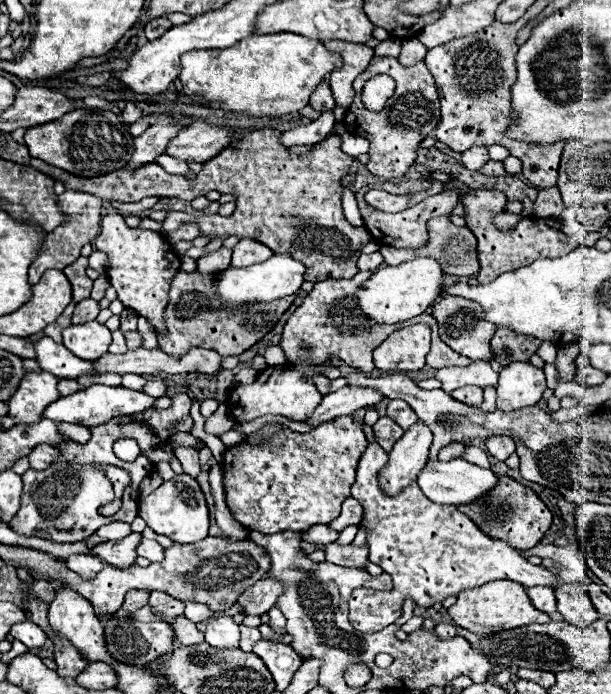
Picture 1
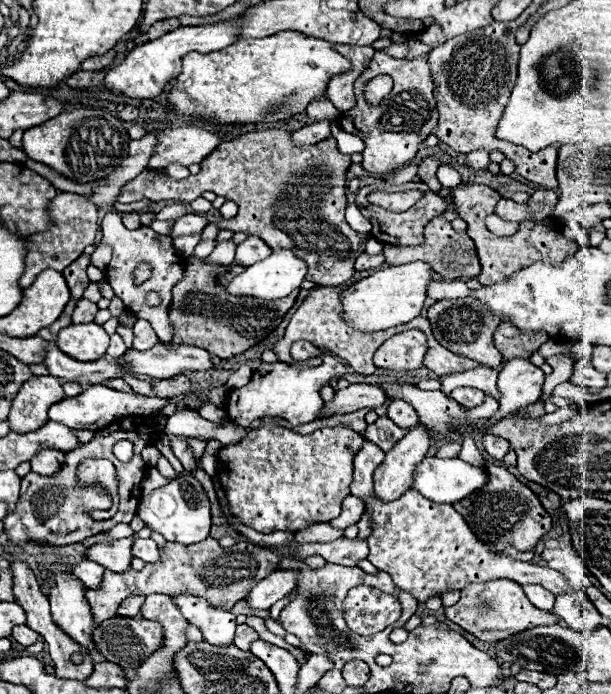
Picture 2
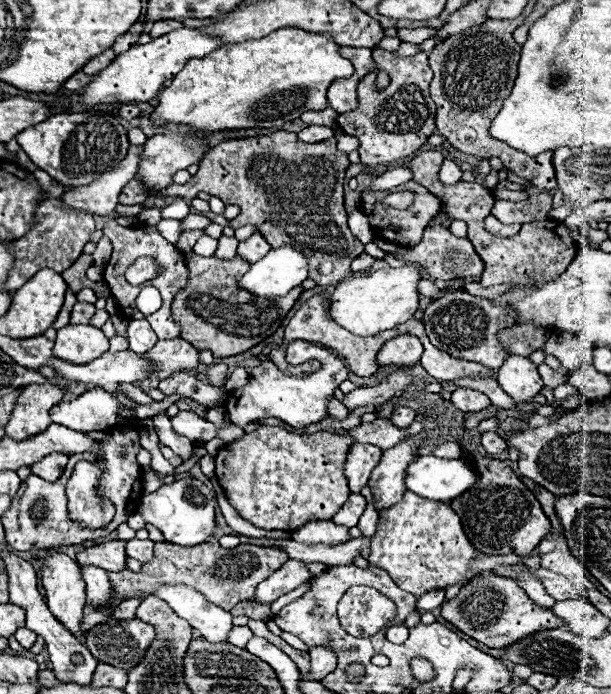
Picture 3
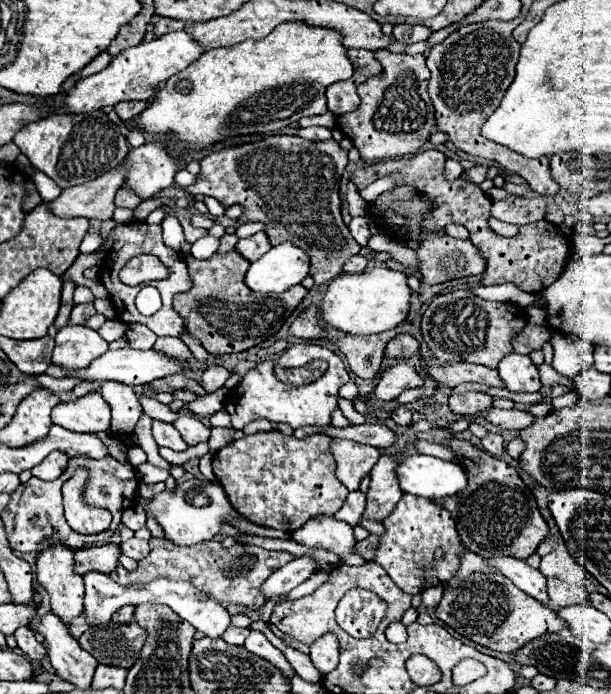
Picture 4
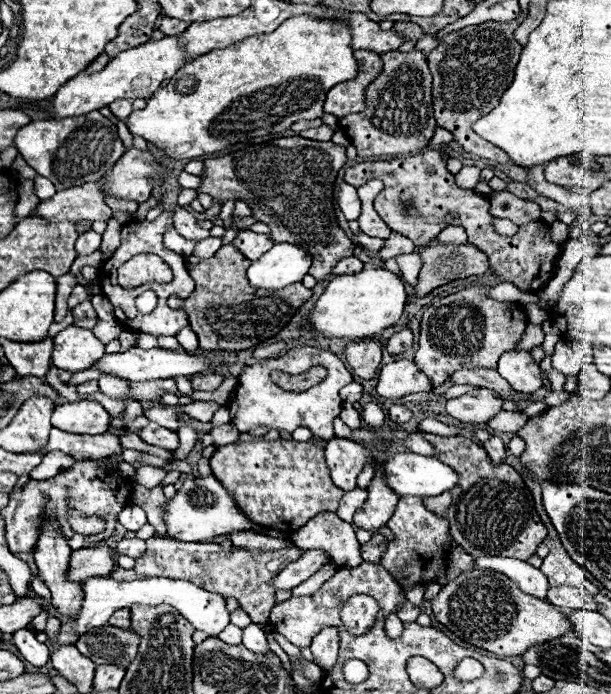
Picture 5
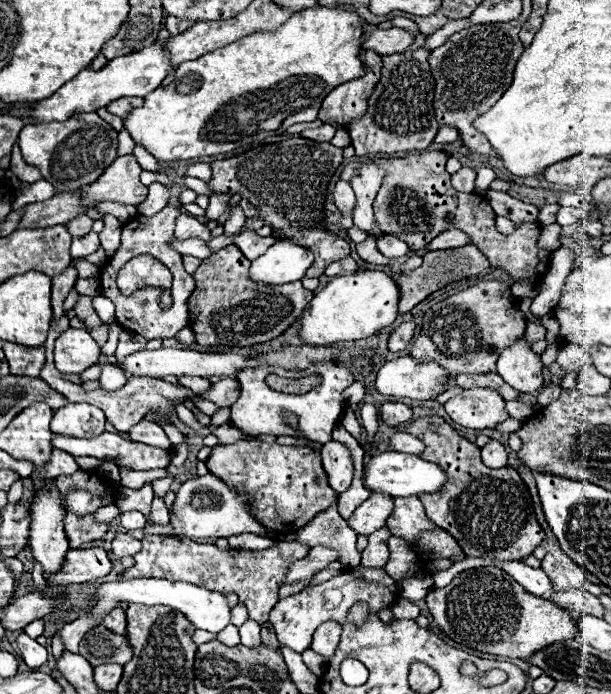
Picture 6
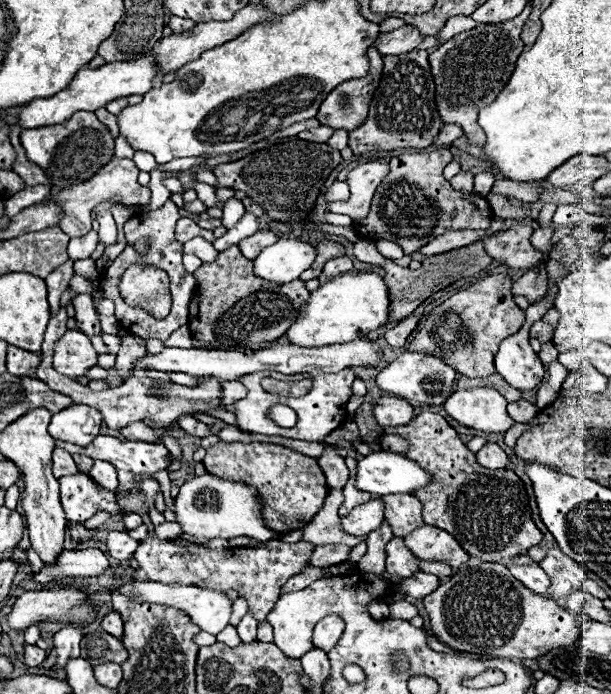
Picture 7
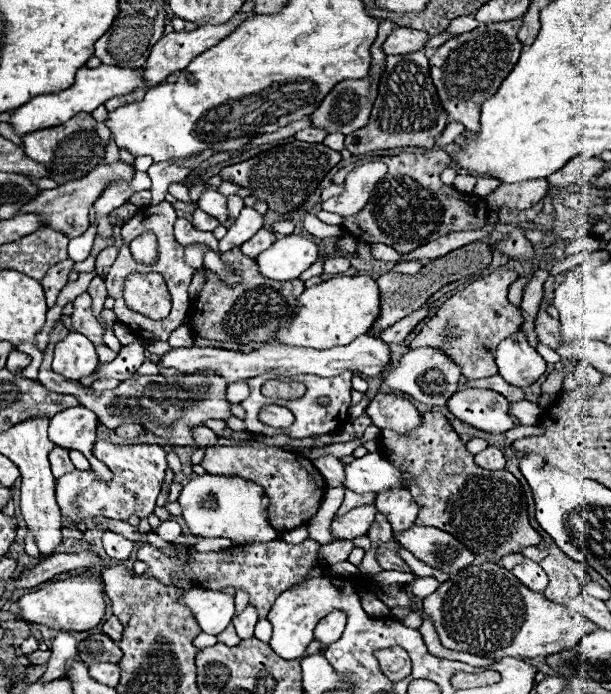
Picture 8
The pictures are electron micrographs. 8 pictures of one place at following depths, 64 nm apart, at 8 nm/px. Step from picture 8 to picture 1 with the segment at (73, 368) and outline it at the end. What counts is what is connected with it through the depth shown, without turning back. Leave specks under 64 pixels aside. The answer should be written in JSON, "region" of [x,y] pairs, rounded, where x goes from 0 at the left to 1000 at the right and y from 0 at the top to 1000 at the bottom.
{"region":[[[157,461],[111,470],[101,476],[105,501],[115,501],[115,507],[134,519],[160,519],[177,507],[180,493],[180,476],[170,467],[160,467]]]}

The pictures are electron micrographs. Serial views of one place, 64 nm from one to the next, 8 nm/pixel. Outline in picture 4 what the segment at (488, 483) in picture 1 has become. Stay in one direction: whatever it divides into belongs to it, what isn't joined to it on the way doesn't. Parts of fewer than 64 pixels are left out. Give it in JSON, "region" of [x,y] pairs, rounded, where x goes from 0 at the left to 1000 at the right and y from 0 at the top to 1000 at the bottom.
{"region":[[[694,654],[661,657],[648,671],[655,706],[687,718],[743,715],[763,703],[763,683],[750,669]]]}

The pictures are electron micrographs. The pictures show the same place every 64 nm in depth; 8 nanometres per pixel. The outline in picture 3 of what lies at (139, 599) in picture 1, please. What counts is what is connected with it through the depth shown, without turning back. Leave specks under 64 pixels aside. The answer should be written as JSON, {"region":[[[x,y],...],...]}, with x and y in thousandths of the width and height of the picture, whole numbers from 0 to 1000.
{"region":[[[223,862],[203,865],[203,867],[187,879],[183,890],[190,890],[190,893],[216,893],[216,890],[223,890],[223,876],[226,876],[226,870],[229,870],[229,865],[223,865]]]}

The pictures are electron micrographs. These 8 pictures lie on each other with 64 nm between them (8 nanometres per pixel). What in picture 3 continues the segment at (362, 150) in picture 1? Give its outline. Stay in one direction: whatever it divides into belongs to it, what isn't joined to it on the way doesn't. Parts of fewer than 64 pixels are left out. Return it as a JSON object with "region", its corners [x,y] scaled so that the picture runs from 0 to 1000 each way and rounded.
{"region":[[[553,193],[550,199],[553,199],[553,216],[560,216],[566,222],[586,213],[586,202],[576,199],[576,196],[570,196],[570,193]]]}

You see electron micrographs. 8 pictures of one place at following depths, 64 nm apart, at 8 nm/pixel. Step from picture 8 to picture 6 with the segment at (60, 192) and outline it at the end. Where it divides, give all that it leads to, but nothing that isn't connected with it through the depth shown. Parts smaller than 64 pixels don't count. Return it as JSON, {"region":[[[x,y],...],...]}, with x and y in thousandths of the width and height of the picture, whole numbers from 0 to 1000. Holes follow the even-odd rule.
{"region":[[[193,225],[170,251],[137,271],[128,271],[137,297],[154,297],[173,288],[190,288],[200,294],[229,294],[239,288],[242,271],[229,262],[232,242],[226,239],[223,228]],[[128,308],[124,314],[118,314],[115,320],[108,320],[108,329],[118,340],[137,340],[151,331],[152,317],[141,308]]]}

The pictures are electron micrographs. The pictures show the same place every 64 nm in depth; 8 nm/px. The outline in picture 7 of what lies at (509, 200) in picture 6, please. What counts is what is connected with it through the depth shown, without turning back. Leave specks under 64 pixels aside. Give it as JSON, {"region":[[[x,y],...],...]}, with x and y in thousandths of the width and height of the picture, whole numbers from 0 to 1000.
{"region":[[[799,280],[795,282],[802,297],[805,297],[805,305],[809,311],[815,314],[861,314],[864,305],[851,297],[841,297],[831,285],[822,285],[822,282],[809,282],[809,280]]]}

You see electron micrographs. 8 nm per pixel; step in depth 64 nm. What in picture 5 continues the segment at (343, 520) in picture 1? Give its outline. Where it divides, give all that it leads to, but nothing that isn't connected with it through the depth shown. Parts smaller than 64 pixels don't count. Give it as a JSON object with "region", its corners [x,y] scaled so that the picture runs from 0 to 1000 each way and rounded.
{"region":[[[579,703],[573,712],[560,715],[560,720],[556,720],[556,729],[553,729],[550,741],[553,741],[560,749],[566,749],[566,752],[576,752],[576,744],[579,744],[579,738],[583,738],[586,732],[592,732],[596,720],[599,720],[599,706]]]}

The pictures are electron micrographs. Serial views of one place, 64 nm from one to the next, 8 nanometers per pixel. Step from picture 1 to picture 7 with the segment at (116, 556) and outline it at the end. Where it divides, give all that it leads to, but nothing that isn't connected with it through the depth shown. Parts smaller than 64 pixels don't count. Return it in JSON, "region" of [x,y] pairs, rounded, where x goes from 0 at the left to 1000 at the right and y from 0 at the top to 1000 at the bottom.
{"region":[[[157,790],[141,793],[105,793],[88,813],[72,816],[62,827],[52,830],[59,841],[75,841],[85,836],[118,833],[124,839],[141,839],[151,830],[160,830],[177,821],[177,804]]]}

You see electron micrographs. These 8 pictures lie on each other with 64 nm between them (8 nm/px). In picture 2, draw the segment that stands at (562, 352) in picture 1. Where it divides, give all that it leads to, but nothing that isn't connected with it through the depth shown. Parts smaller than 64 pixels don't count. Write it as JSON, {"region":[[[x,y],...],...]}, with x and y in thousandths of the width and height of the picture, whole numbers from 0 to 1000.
{"region":[[[926,512],[902,513],[895,516],[892,522],[903,529],[905,536],[892,545],[889,566],[895,571],[902,571],[905,561],[913,553],[933,548],[939,530],[939,522],[933,513]]]}

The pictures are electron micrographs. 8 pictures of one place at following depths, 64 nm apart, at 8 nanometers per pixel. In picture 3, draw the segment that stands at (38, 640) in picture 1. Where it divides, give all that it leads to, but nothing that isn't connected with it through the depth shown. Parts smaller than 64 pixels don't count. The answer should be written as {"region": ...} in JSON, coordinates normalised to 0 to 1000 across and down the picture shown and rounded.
{"region":[[[29,905],[23,916],[26,916],[26,922],[36,928],[36,934],[43,934],[43,937],[49,937],[49,934],[56,931],[56,925],[59,925],[59,914],[49,911],[46,905]]]}

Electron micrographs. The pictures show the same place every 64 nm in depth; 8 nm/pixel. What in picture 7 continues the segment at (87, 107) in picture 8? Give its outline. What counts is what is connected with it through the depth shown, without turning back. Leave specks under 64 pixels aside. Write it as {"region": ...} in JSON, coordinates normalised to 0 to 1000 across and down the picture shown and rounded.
{"region":[[[245,78],[216,86],[216,89],[183,89],[170,92],[164,98],[134,98],[108,124],[101,133],[82,138],[82,141],[59,141],[49,150],[36,156],[29,164],[29,179],[36,187],[46,184],[65,184],[65,182],[85,182],[85,179],[105,179],[115,173],[121,161],[154,161],[167,153],[173,153],[180,144],[200,141],[200,138],[216,138],[216,135],[239,135],[245,127],[252,127],[252,112],[255,112],[255,89]]]}

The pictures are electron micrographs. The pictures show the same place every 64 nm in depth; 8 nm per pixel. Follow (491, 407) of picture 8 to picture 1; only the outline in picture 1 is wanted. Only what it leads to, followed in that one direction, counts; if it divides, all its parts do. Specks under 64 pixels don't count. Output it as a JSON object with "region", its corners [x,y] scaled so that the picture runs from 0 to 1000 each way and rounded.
{"region":[[[759,556],[759,559],[746,559],[736,568],[743,576],[759,579],[766,585],[786,585],[789,582],[789,559],[782,556]]]}

